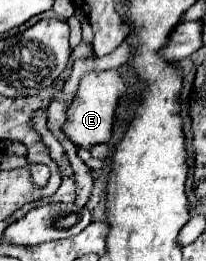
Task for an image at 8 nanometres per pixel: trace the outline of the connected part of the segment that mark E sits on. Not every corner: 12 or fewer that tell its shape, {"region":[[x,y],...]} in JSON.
{"region":[[119,69],[87,73],[65,135],[91,149],[113,137],[127,81]]}

